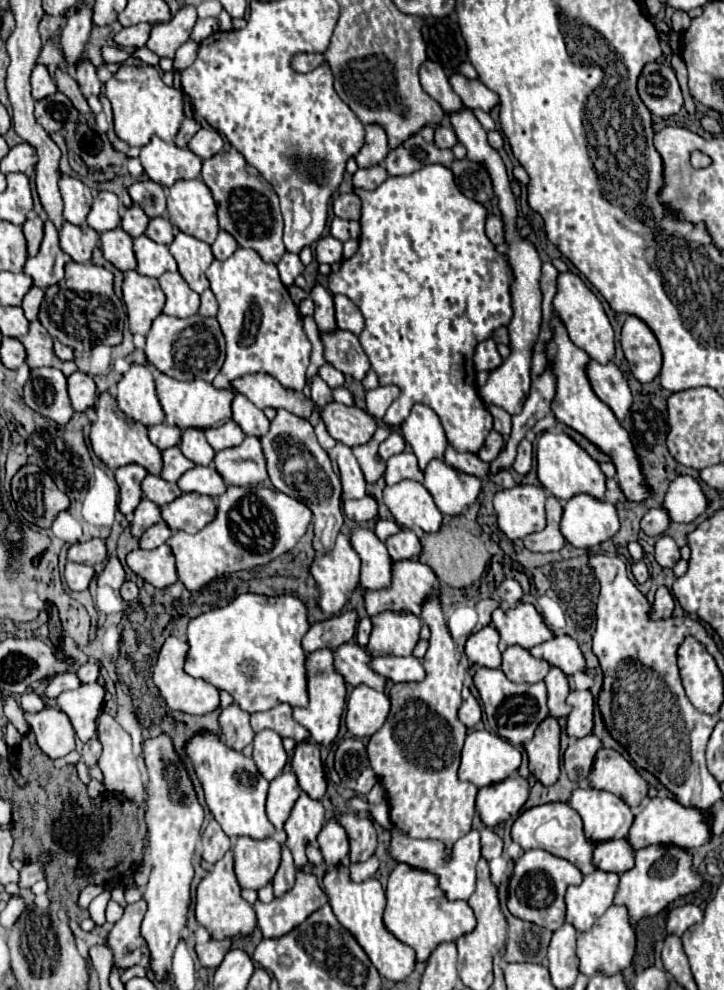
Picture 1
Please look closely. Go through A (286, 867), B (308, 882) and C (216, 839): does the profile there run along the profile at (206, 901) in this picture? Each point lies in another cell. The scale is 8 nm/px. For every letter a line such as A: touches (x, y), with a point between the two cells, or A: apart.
A: apart
B: touches (255, 914)
C: touches (220, 859)

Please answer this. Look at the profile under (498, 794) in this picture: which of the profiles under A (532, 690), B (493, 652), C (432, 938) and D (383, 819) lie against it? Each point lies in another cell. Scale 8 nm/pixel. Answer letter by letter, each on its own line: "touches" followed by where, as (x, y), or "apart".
A: apart
B: apart
C: apart
D: apart

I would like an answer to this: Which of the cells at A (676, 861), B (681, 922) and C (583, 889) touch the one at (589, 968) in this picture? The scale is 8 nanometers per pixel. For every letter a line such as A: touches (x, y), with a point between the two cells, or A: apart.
A: touches (627, 914)
B: apart
C: touches (596, 920)

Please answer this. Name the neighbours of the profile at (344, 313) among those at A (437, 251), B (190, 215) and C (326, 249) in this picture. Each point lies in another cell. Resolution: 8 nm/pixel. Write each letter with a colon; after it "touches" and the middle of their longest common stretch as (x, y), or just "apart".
A: touches (356, 307)
B: apart
C: apart

